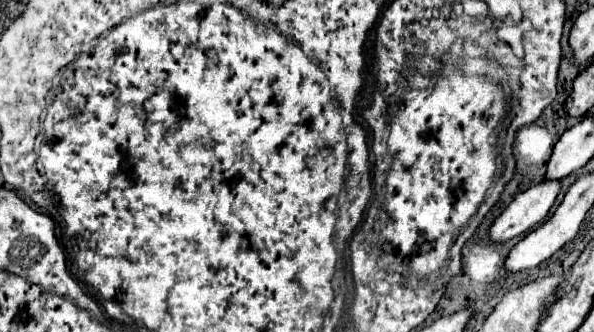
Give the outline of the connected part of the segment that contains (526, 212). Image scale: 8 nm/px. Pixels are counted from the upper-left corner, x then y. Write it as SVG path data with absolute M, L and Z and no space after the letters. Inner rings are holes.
M541 182L513 198L513 202L501 212L489 230L489 238L495 244L503 244L515 236L525 234L535 228L553 206L561 184L559 182Z

